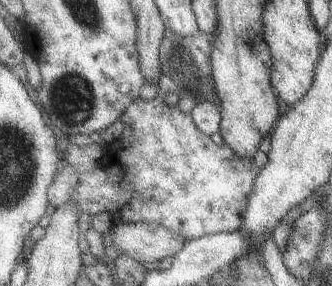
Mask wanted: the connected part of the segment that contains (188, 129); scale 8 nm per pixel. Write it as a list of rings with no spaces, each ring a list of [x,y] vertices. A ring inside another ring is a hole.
[[[160,95],[149,102],[140,97],[134,100],[127,107],[121,122],[123,133],[105,144],[105,154],[95,170],[83,172],[69,164],[55,175],[48,191],[53,207],[75,201],[82,213],[97,216],[107,212],[117,224],[119,220],[120,223],[162,224],[187,240],[242,228],[244,213],[260,173],[253,159],[238,157],[227,144],[215,144],[211,135],[199,130],[191,114],[181,112],[178,105],[168,105]]]

